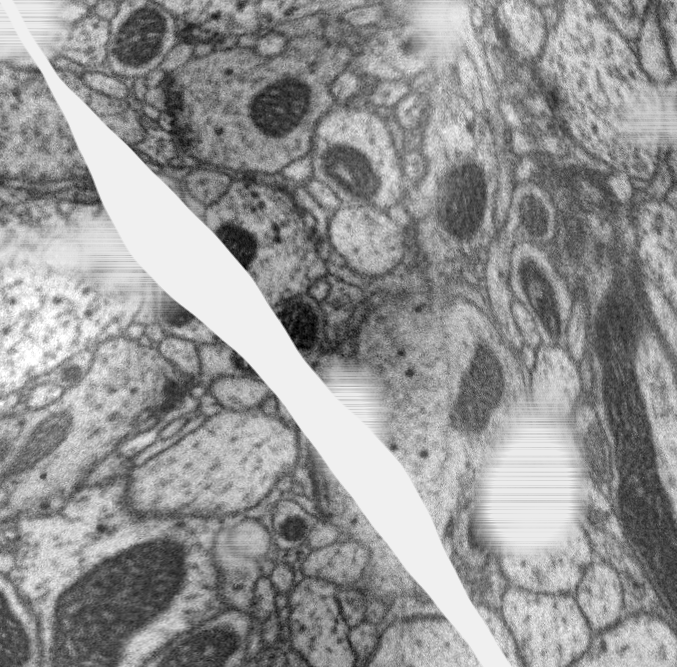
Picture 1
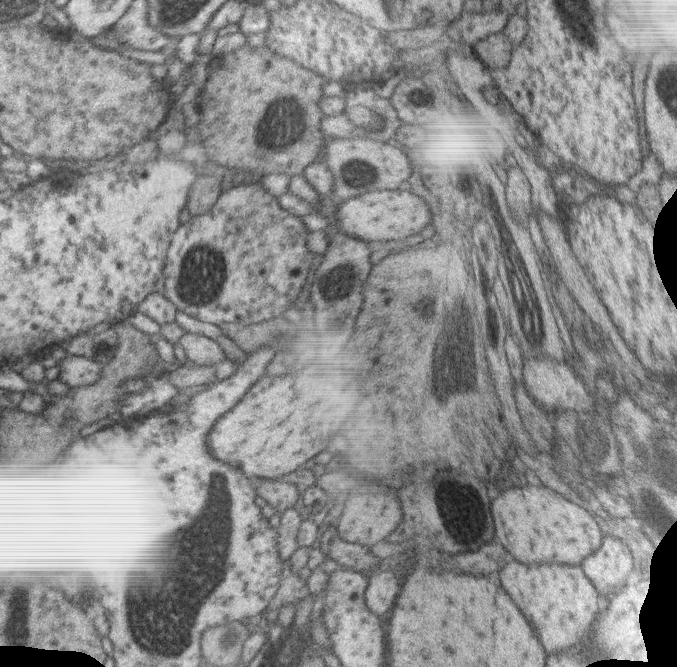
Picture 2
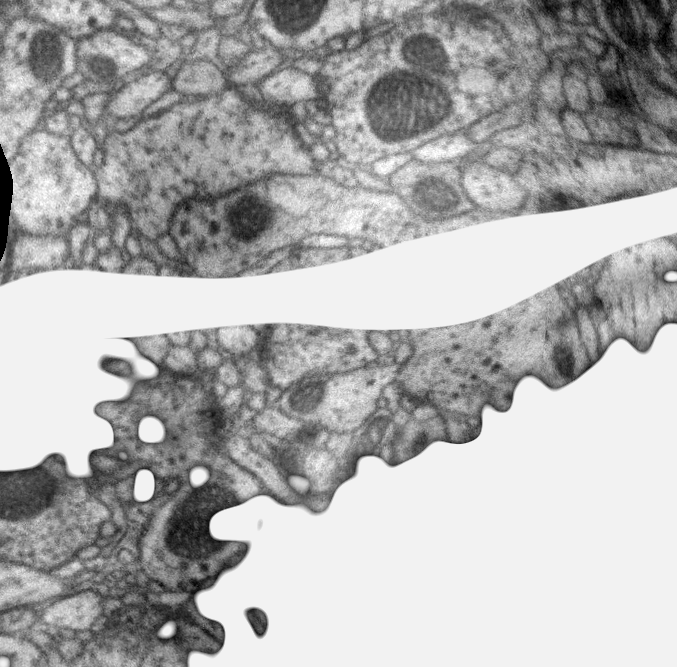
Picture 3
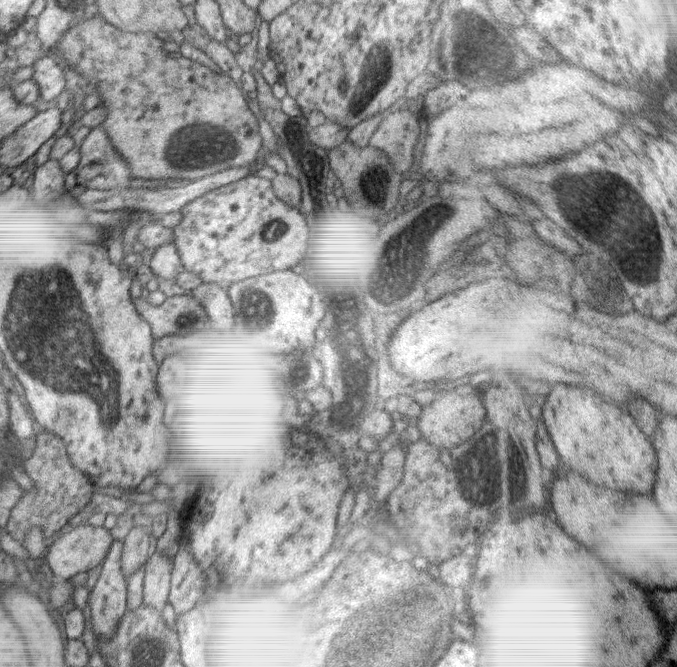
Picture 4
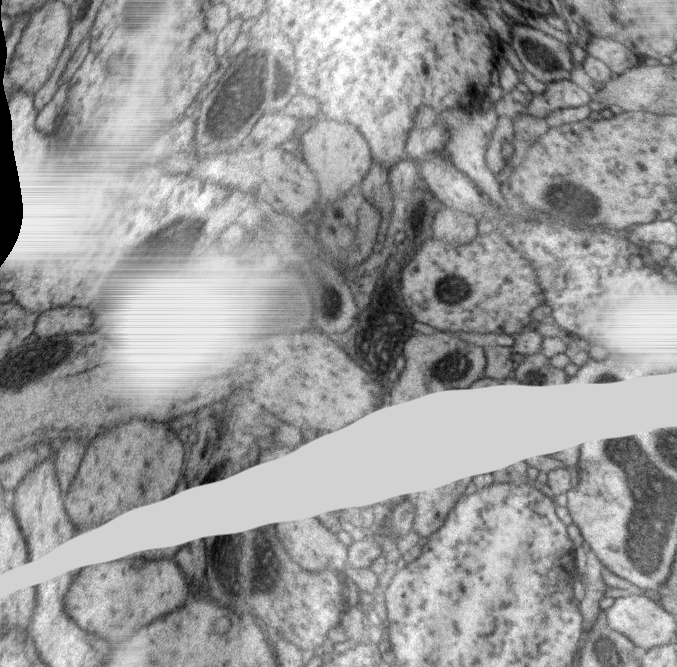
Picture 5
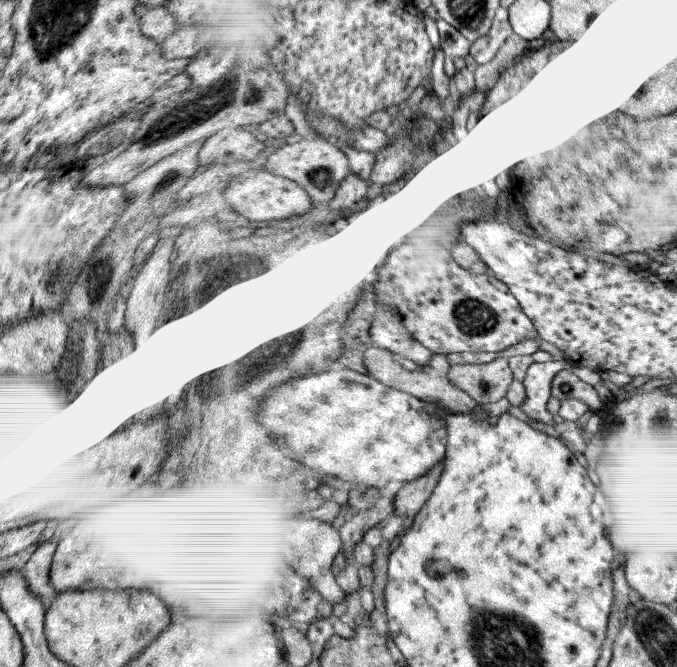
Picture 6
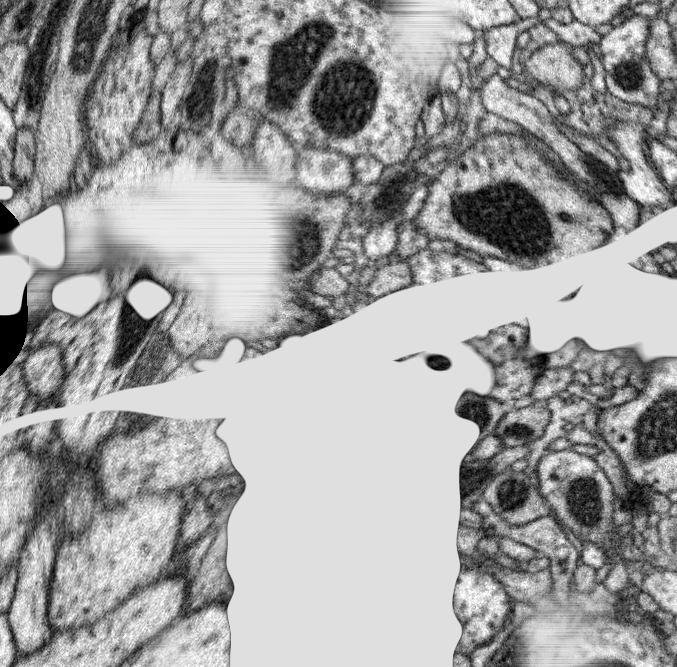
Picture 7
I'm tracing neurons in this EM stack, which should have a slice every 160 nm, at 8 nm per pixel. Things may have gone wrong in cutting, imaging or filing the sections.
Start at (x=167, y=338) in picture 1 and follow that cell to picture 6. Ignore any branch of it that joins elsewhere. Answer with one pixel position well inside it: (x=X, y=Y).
(x=488, y=383)

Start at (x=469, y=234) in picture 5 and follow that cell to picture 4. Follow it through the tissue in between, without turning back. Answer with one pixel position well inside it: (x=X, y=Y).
(x=286, y=188)

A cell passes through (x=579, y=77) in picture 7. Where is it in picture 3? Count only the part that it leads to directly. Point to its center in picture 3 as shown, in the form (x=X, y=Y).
(x=202, y=77)

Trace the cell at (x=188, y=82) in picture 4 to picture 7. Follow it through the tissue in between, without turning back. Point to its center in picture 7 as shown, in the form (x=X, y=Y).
(x=512, y=202)

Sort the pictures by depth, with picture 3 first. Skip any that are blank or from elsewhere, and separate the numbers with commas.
3, 7, 4, 5, 6, 2, 1

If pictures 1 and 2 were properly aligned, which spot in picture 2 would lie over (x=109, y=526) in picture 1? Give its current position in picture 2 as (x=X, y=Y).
(x=166, y=498)

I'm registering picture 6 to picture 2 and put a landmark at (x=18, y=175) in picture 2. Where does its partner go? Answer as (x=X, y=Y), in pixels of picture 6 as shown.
(x=672, y=261)

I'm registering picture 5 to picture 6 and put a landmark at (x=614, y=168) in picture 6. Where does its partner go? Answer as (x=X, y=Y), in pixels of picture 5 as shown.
(x=644, y=151)

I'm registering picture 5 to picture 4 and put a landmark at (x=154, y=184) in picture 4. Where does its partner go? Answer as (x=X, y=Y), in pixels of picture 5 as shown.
(x=588, y=246)

